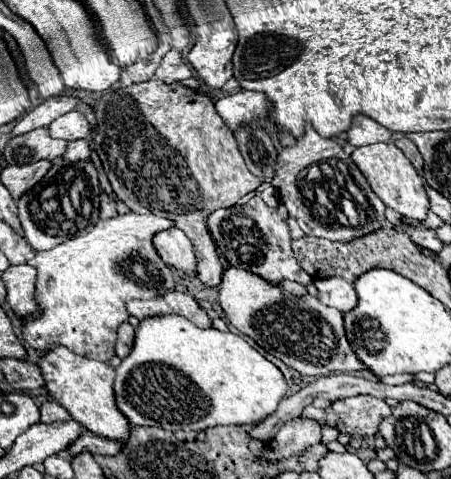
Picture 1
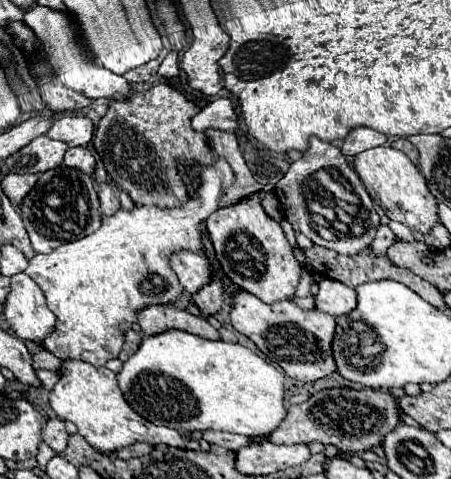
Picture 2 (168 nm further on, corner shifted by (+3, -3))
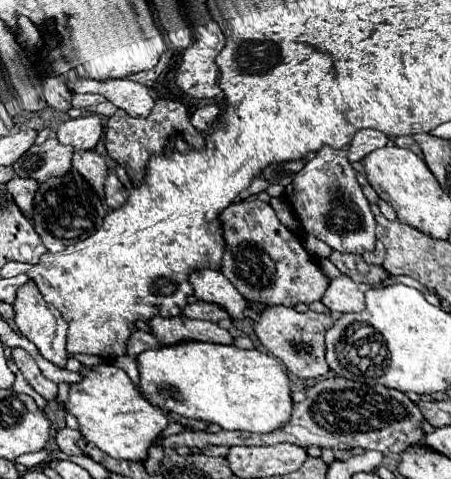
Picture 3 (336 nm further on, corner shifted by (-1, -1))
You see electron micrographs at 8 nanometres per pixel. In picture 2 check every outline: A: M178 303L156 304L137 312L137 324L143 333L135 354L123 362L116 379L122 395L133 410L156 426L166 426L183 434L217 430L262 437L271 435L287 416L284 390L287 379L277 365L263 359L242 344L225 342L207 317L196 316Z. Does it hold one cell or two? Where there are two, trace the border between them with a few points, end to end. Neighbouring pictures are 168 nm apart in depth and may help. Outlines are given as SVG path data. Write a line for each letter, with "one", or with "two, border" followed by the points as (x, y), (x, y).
A: two, border (143, 335), (158, 333), (164, 329), (177, 328), (190, 331), (201, 337), (219, 340)

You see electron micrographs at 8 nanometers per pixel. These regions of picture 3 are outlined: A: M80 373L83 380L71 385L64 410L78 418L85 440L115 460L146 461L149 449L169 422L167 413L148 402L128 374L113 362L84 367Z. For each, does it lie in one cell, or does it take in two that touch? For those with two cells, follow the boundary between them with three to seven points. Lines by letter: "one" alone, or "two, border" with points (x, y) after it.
A: one

